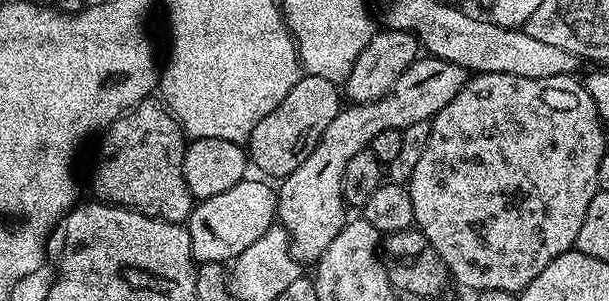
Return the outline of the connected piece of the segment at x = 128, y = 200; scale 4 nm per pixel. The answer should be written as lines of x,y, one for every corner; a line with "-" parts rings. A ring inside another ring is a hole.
158,100
138,102
131,110
119,116
111,126
106,127
98,146
98,163
94,166
94,190
99,199
111,206
123,206
149,218
165,222
185,223
192,209
192,195
184,180
184,156
188,145
182,125

